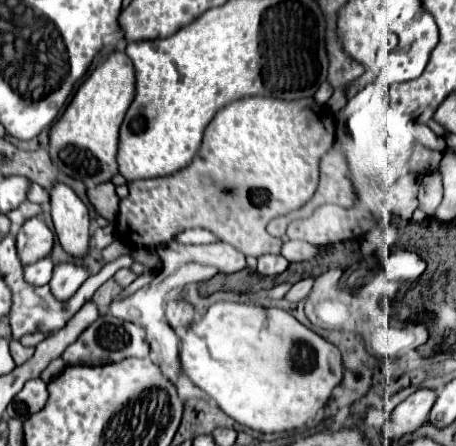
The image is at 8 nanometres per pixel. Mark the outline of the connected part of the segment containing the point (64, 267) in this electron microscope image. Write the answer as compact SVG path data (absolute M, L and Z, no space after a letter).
M75 263L55 265L53 277L49 281L53 297L59 299L59 301L69 299L87 277L89 277L89 273L81 265L75 265Z

